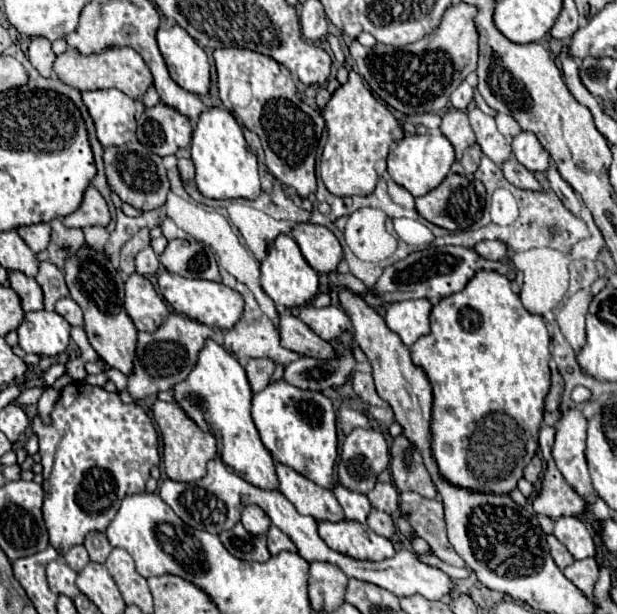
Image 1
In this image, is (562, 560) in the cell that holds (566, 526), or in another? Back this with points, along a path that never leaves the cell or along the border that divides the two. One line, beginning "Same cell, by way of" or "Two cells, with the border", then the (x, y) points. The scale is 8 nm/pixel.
Two cells, with the border (552, 534), (555, 535), (555, 537), (557, 537), (557, 539), (567, 548), (567, 551), (569, 551), (569, 553), (573, 556), (574, 560)

